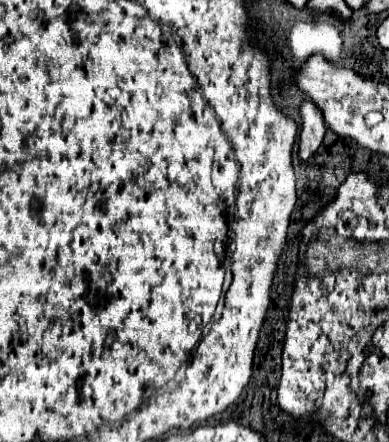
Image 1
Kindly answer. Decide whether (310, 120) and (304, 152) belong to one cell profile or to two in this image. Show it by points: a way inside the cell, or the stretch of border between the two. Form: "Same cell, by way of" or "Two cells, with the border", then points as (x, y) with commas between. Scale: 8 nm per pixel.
Same cell, by way of (307, 136)

